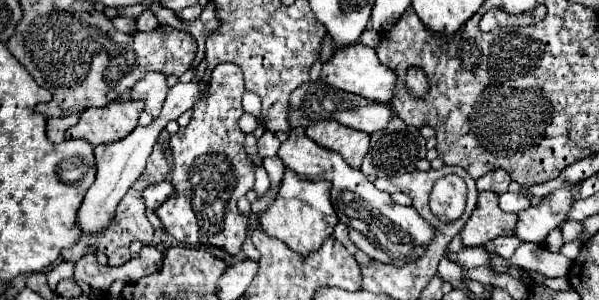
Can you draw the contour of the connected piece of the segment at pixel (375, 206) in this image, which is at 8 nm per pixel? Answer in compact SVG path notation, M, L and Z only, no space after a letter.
M301 126L289 132L289 137L282 142L277 155L285 166L289 166L289 169L301 178L329 180L333 184L331 202L339 216L339 222L343 222L349 228L351 242L371 258L403 266L407 262L415 262L415 258L427 252L427 246L437 234L435 226L429 226L429 222L413 206L395 204L391 196L387 192L377 190L361 170L347 166L340 154L317 147L317 144L306 136Z

